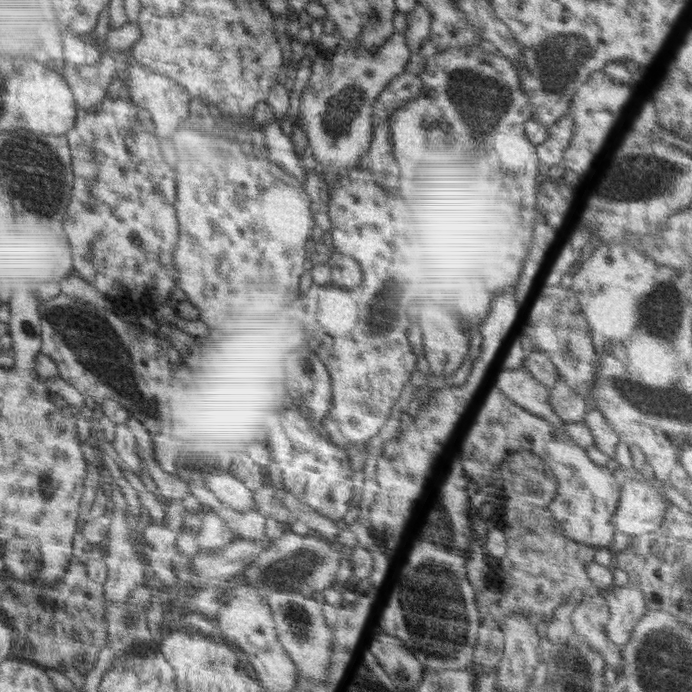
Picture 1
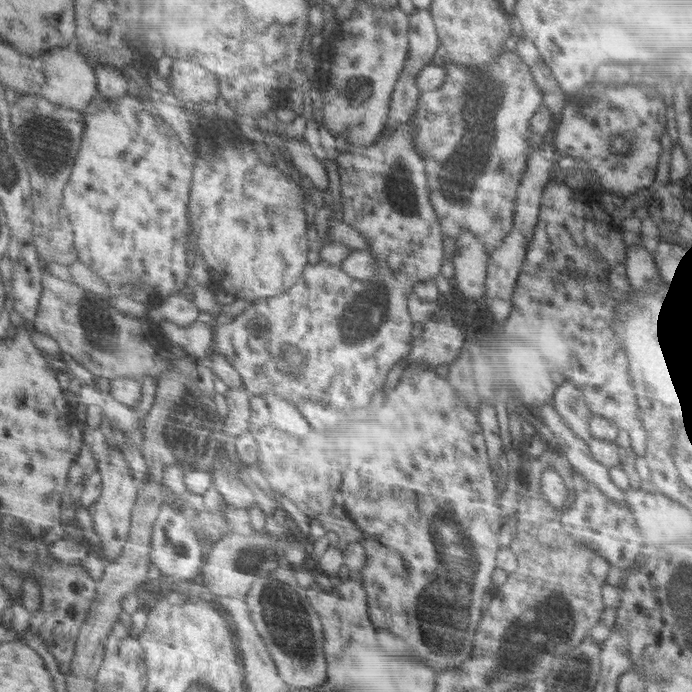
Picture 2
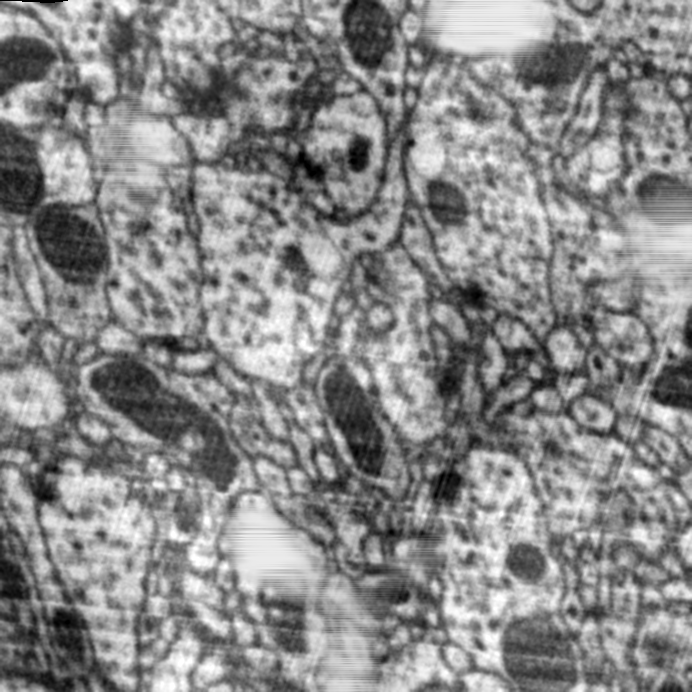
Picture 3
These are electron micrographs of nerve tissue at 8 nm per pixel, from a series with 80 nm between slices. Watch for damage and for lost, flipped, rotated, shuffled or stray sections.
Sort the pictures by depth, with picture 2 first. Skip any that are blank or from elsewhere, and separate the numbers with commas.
2, 1, 3

